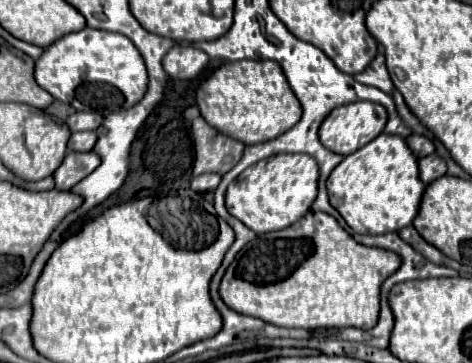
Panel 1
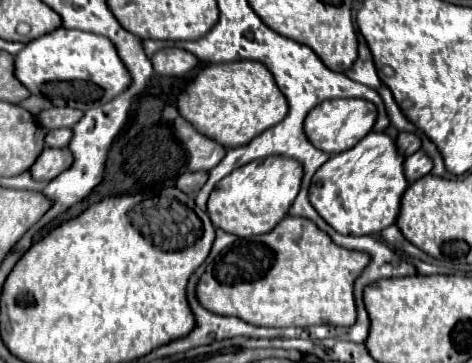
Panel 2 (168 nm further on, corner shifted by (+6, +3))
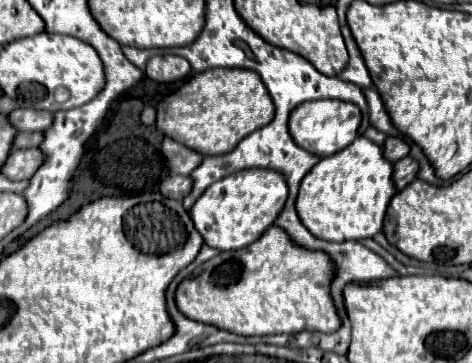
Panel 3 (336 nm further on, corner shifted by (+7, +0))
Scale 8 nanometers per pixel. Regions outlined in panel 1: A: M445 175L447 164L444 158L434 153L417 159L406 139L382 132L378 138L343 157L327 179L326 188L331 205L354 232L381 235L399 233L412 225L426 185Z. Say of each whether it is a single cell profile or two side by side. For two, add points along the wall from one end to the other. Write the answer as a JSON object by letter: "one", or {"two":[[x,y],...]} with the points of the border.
{"A":{"two":[[419,159],[418,177],[425,185]]}}

